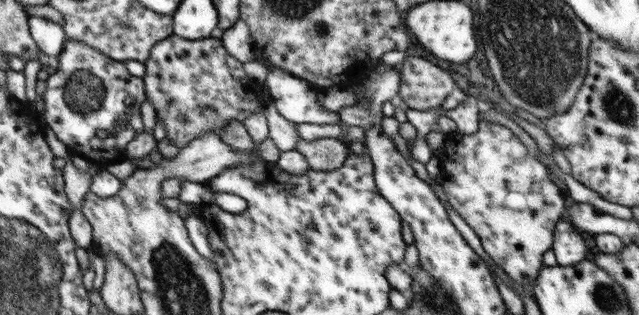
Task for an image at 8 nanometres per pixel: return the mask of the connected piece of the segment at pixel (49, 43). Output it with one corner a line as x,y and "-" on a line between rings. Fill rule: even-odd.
29,16
29,30
38,49
49,57
59,57
67,41
64,28
44,17

